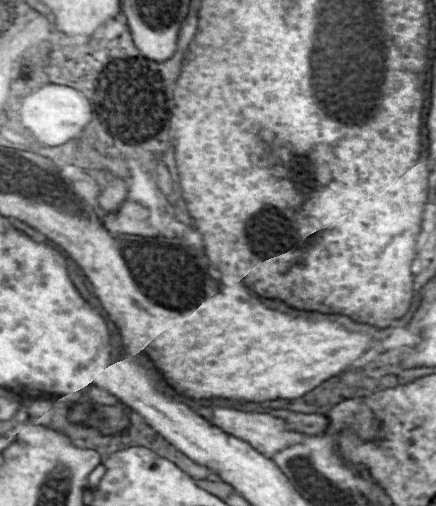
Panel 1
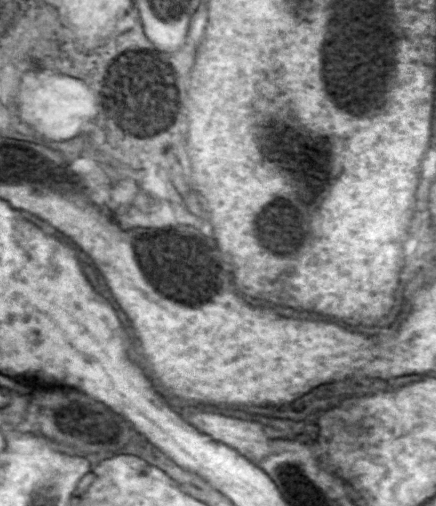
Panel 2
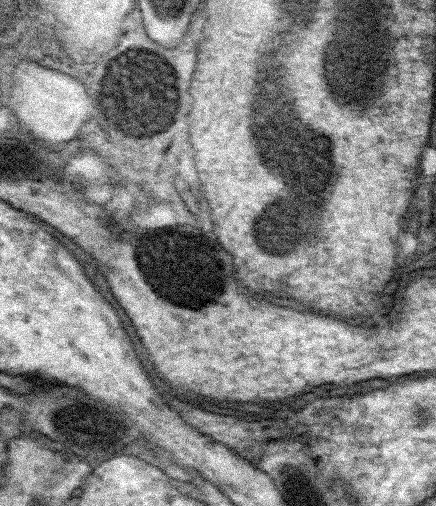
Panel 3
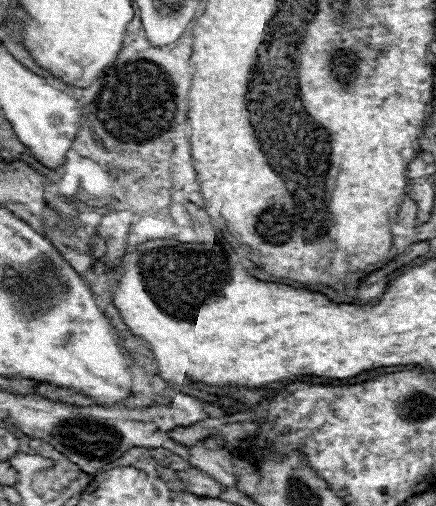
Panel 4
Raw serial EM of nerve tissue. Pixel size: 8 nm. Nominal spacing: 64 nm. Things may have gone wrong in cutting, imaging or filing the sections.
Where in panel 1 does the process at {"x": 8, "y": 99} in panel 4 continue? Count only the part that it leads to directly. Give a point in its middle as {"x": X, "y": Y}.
{"x": 54, "y": 114}

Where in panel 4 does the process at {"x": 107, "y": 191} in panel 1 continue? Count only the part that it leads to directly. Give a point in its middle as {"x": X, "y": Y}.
{"x": 116, "y": 233}

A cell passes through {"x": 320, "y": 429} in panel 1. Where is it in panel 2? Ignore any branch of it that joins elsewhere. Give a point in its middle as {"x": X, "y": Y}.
{"x": 280, "y": 429}

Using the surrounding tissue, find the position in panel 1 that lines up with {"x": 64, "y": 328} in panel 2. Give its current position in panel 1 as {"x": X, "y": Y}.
{"x": 53, "y": 335}

